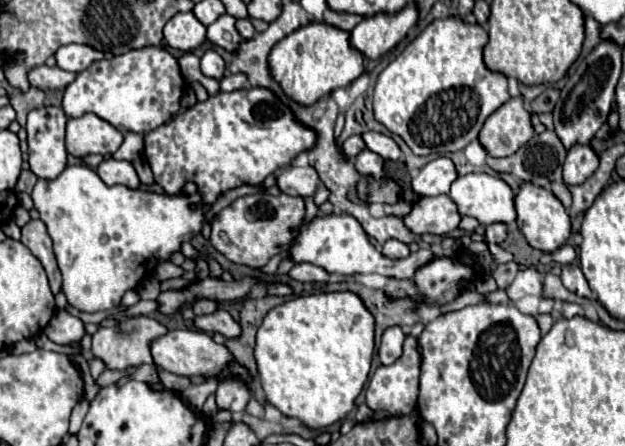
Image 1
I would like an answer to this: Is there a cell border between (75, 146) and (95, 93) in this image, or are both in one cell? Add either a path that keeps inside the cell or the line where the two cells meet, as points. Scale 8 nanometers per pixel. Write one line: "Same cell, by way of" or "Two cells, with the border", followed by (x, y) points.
Two cells, with the border (68, 118), (79, 118), (85, 115), (85, 113), (95, 113), (97, 117), (104, 119), (107, 123), (111, 123), (113, 127), (116, 127), (124, 134)

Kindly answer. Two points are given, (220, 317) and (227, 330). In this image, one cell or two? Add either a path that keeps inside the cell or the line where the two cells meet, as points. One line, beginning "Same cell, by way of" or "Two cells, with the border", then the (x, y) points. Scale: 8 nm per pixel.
Same cell, by way of (229, 322)

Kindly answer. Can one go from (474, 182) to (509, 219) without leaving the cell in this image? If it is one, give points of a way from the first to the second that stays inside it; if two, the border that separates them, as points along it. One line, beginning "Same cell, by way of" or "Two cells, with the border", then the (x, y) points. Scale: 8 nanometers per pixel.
Same cell, by way of (489, 202)

